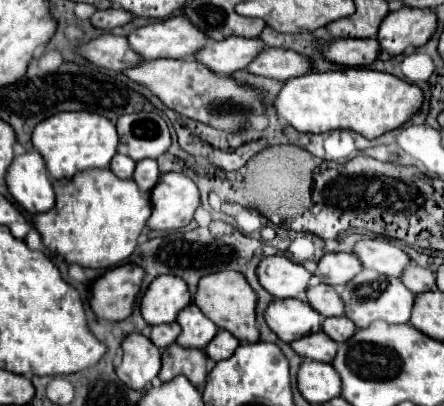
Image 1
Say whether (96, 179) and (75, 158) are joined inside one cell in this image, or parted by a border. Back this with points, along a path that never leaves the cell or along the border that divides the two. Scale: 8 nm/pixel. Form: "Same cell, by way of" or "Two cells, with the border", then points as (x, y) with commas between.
Two cells, with the border (52, 180), (63, 180), (73, 178), (76, 174), (88, 171), (89, 169), (109, 168)

